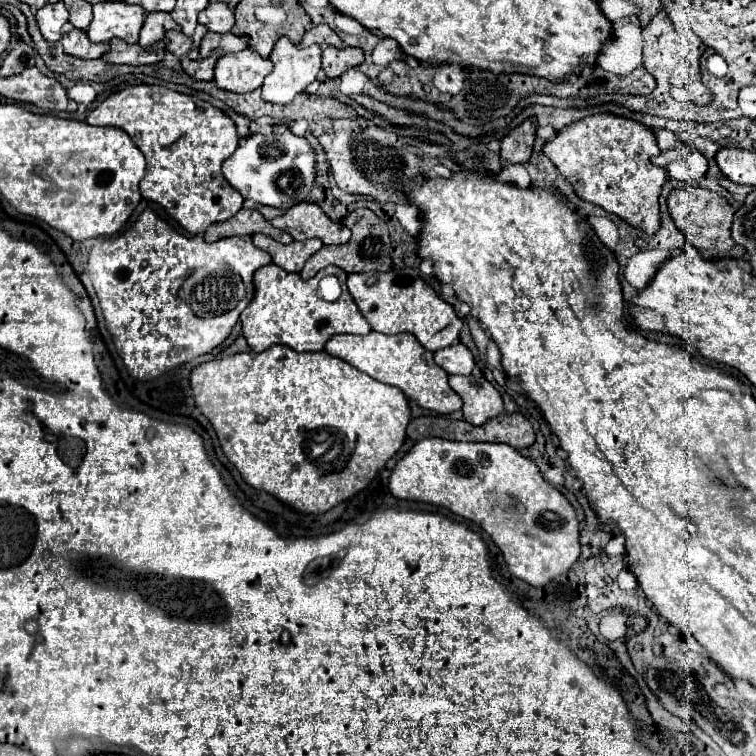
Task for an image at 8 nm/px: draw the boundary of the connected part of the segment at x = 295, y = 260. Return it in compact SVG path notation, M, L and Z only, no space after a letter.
M255 233L253 235L253 243L267 251L273 257L273 263L279 265L281 269L289 271L289 273L299 273L305 265L305 261L321 249L321 241L319 239L307 239L307 241L293 241L289 245L283 245L279 241L275 241L269 235L263 233Z

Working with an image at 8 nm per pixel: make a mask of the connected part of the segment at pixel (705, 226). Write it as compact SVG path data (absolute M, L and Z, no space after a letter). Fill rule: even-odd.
M703 187L673 189L667 197L669 213L687 241L703 253L703 257L745 257L745 249L731 239L731 219L735 209L717 193Z

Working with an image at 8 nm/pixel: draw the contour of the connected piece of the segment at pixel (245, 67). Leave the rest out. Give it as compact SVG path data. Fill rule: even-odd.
M247 47L239 53L219 57L215 65L215 83L233 93L249 93L263 83L271 69L271 59L263 59L257 51Z

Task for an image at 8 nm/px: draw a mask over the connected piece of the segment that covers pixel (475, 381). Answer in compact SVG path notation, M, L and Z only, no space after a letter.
M449 375L449 387L463 399L463 417L471 425L483 425L503 411L499 391L481 375Z

